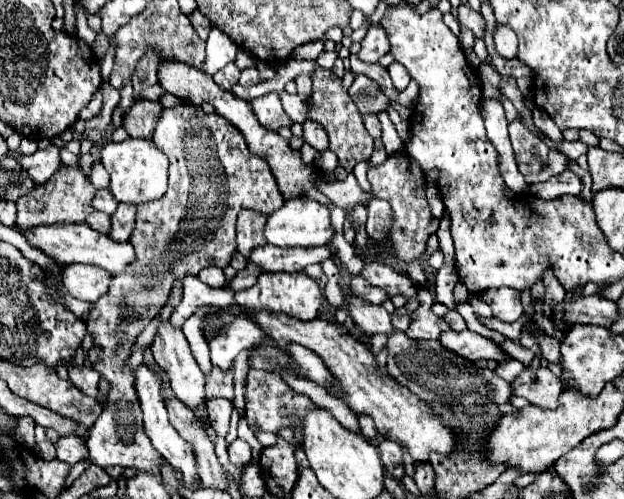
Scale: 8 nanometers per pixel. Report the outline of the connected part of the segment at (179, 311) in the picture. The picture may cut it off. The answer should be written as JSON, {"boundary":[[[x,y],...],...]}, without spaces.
{"boundary":[[[186,275],[184,277],[184,297],[180,301],[180,305],[174,309],[174,313],[170,315],[170,321],[174,325],[182,325],[198,307],[202,305],[220,305],[220,307],[228,307],[234,305],[234,293],[228,291],[226,295],[222,295],[222,289],[214,289],[206,283],[202,283],[196,275]]]}

